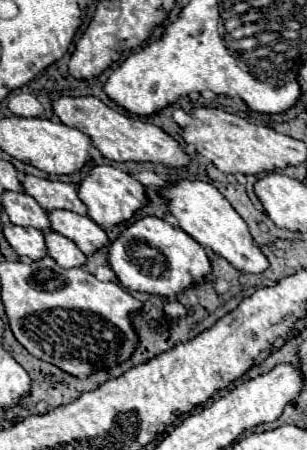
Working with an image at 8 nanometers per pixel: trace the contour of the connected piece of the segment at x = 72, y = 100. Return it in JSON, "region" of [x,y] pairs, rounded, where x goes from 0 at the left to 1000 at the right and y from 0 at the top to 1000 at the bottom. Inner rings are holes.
{"region":[[[205,211],[179,220],[166,233],[173,233],[173,251],[199,264],[199,273],[277,296],[296,309],[303,327],[316,327],[342,353],[388,358],[388,362],[394,358],[492,358],[492,362],[537,362],[557,371],[603,371],[616,362],[616,349],[596,340],[590,322],[564,304],[550,304],[531,287],[518,287],[498,273],[472,273],[446,260],[388,251],[349,238],[316,216]]]}

